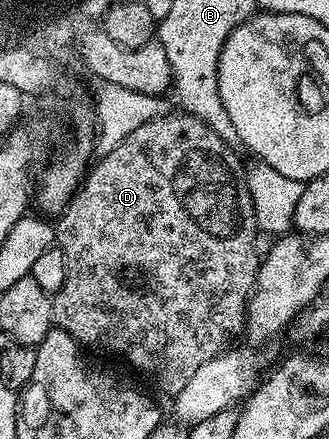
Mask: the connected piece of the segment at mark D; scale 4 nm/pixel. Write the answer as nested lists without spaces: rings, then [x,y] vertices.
[[[164,114],[145,126],[137,126],[121,146],[102,153],[90,165],[83,182],[76,190],[68,206],[57,217],[55,244],[57,252],[63,255],[63,281],[51,296],[51,322],[54,327],[65,330],[77,343],[91,348],[104,348],[115,356],[124,356],[143,376],[148,376],[167,398],[173,398],[185,390],[189,378],[199,367],[205,366],[214,356],[228,347],[227,339],[244,331],[247,303],[255,291],[255,280],[261,261],[260,253],[255,253],[255,207],[247,189],[244,165],[239,165],[240,157],[232,152],[209,126],[200,118],[178,114]]]

